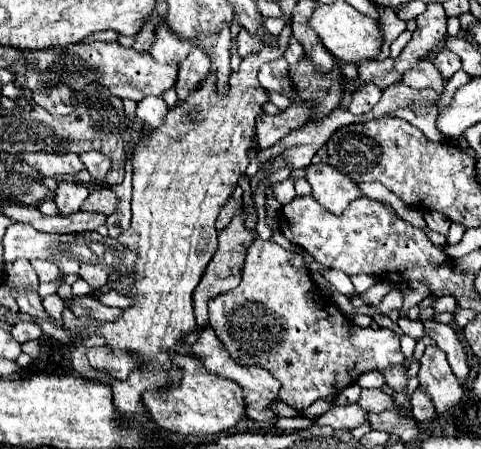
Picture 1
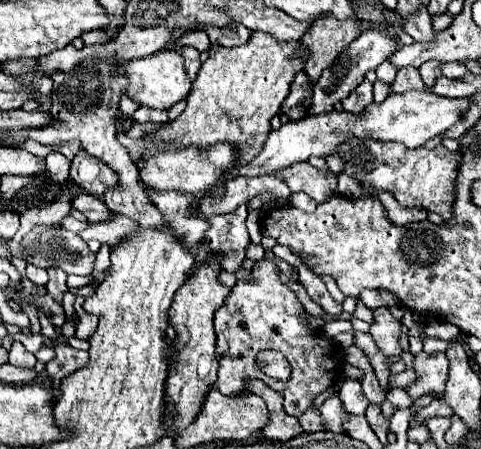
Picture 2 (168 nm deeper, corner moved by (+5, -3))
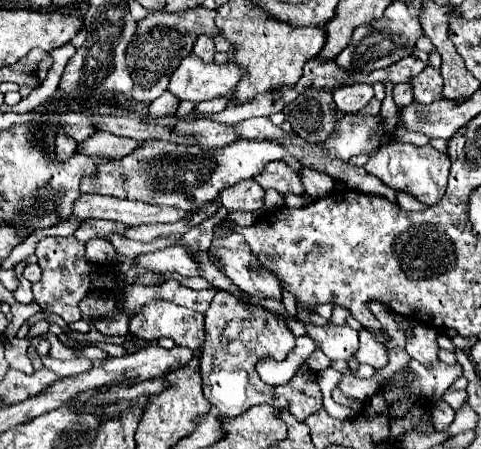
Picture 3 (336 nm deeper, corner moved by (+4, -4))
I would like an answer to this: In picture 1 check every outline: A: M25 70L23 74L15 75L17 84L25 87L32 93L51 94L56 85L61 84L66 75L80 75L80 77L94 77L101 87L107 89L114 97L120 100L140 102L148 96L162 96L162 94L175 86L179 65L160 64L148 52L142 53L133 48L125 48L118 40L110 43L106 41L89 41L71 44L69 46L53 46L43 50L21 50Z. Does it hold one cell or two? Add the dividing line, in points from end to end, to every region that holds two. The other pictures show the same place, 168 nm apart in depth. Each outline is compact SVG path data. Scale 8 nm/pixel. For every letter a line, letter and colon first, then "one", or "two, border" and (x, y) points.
A: one

